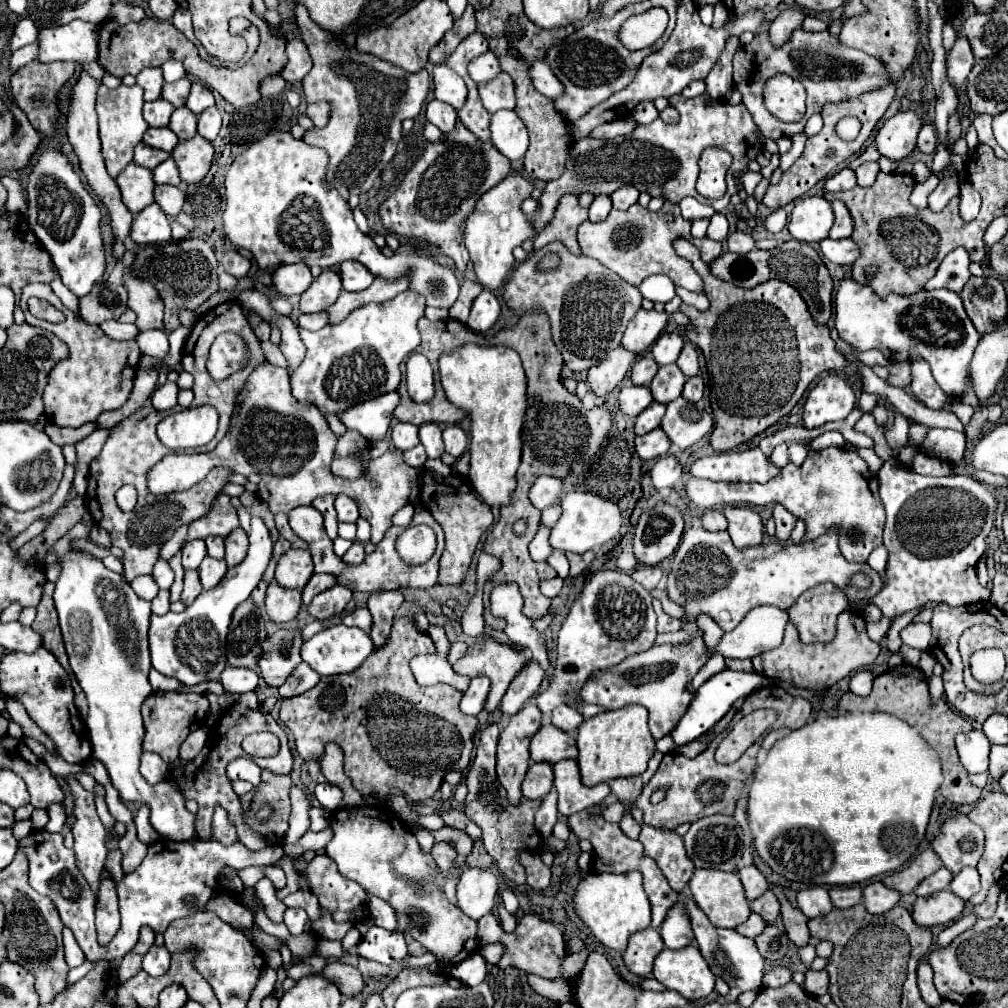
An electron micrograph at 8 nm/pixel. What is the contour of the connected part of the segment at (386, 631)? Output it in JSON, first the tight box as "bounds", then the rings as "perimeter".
{"bounds":[368,591,404,649],"perimeter":[[[378,591],[378,593],[370,595],[368,609],[374,617],[370,637],[372,637],[376,649],[382,649],[384,643],[388,643],[392,619],[394,619],[394,615],[402,603],[404,603],[404,597],[400,591]]]}

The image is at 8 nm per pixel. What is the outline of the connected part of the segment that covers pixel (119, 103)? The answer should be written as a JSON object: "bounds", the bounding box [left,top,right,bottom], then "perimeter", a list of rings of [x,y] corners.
{"bounds":[82,61,148,177],"perimeter":[[[97,61],[82,65],[88,73],[99,82],[100,89],[97,92],[96,113],[98,125],[100,125],[100,141],[102,141],[102,155],[106,161],[106,169],[112,177],[116,177],[134,157],[134,147],[140,143],[144,131],[148,129],[148,123],[142,117],[142,89],[138,85],[126,87],[120,85],[116,89],[106,89],[102,83],[105,70]]]}

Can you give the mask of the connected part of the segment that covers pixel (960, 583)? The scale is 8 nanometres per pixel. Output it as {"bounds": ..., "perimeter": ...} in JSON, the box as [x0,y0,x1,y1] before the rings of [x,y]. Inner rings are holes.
{"bounds":[855,459,996,619],"perimeter":[[[898,459],[884,461],[878,471],[880,483],[880,499],[886,509],[886,527],[884,527],[884,545],[890,551],[888,565],[884,571],[886,587],[878,595],[856,602],[855,609],[863,614],[865,608],[874,603],[882,609],[882,613],[892,619],[910,609],[916,609],[924,603],[948,603],[952,607],[986,601],[990,591],[978,583],[976,563],[986,549],[986,537],[994,525],[996,515],[996,499],[990,489],[978,483],[972,477],[964,475],[948,475],[948,477],[924,477],[904,469]]]}

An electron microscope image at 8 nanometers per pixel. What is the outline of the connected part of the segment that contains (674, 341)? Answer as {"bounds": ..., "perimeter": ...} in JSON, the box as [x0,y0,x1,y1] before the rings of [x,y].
{"bounds":[652,331,684,365],"perimeter":[[[664,331],[658,341],[652,345],[652,355],[656,359],[658,365],[670,365],[670,363],[676,363],[680,351],[684,347],[684,339],[678,331]]]}

